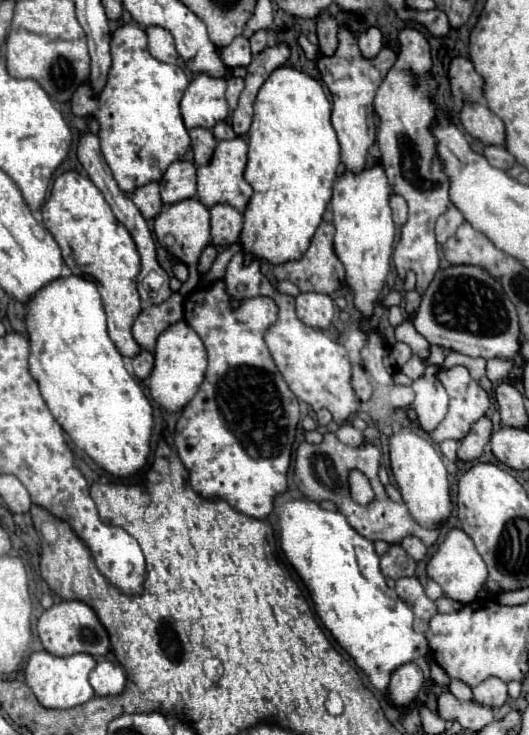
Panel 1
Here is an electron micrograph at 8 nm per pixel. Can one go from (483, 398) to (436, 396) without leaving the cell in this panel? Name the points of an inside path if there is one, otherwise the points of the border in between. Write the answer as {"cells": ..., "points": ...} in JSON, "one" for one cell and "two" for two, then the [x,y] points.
{"cells":"two","points":[[427,435],[437,428],[437,425],[443,421],[448,411],[449,396],[445,386],[438,378],[438,372],[441,367]]}

